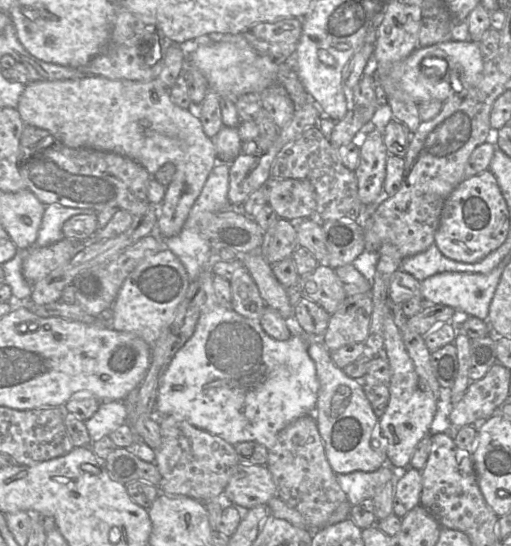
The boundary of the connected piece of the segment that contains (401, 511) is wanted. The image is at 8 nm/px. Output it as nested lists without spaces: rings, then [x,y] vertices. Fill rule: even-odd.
[[[413,467],[391,469],[395,474],[392,481],[396,481],[393,513],[403,518],[415,506],[420,505],[422,472]]]

